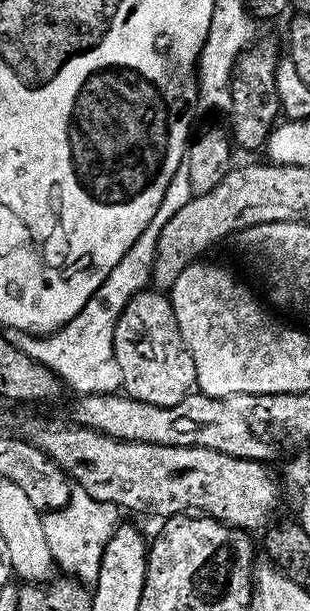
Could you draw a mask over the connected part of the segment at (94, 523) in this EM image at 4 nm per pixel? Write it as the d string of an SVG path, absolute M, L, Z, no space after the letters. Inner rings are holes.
M78 486L71 489L71 500L60 512L49 512L43 517L46 541L52 551L56 565L68 577L74 578L81 584L94 586L99 582L101 562L105 558L105 550L114 538L115 532L121 527L120 509L114 504L97 502L85 494Z

